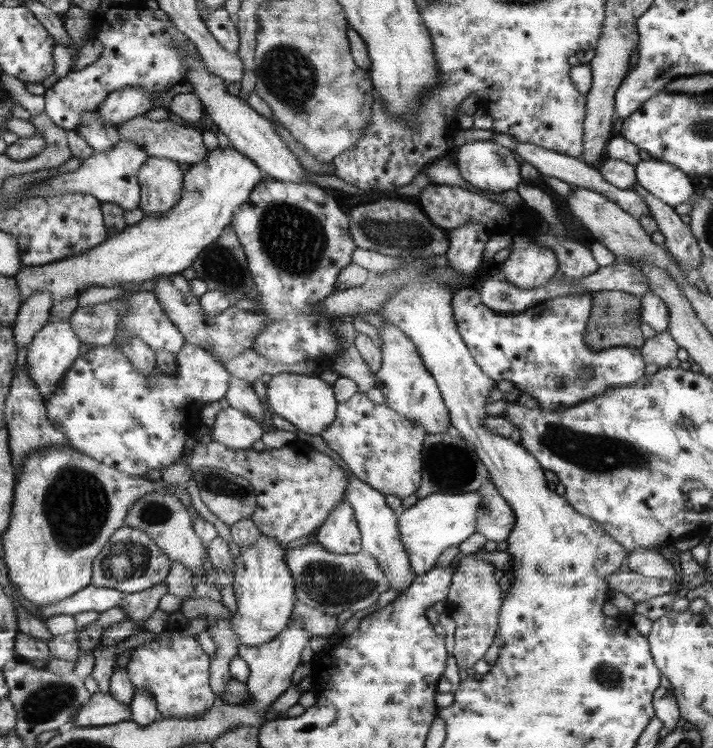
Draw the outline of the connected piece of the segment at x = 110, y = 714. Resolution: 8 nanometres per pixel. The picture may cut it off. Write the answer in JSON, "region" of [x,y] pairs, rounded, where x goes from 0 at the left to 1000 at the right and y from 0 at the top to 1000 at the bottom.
{"region":[[[129,928],[129,933],[104,955],[102,972],[154,971],[180,963],[185,957],[182,943],[174,943],[154,928]]]}

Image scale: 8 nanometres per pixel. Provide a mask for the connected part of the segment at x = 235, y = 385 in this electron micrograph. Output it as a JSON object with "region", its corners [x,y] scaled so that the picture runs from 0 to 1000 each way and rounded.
{"region":[[[325,503],[325,512],[321,519],[317,533],[323,544],[337,547],[339,551],[358,557],[358,561],[362,561],[369,572],[369,578],[379,578],[379,570],[373,567],[369,540],[362,533],[362,528],[359,528],[353,516],[342,507]]]}

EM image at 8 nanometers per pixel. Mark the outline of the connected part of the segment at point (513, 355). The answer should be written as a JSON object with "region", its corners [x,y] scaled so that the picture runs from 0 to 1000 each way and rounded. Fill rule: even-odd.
{"region":[[[668,384],[638,386],[634,402],[644,444],[677,497],[696,512],[715,508],[734,527],[752,532],[763,548],[808,543],[842,524],[884,516],[905,503],[906,484],[898,464],[830,468],[818,453],[832,413],[829,393],[785,396],[712,422],[676,406]],[[822,492],[833,495],[823,509],[811,501]]]}

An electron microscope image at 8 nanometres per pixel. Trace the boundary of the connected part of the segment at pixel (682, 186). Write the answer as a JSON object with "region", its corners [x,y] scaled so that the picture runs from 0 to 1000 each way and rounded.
{"region":[[[919,211],[900,213],[891,221],[891,230],[898,247],[900,247],[914,262],[919,262],[923,267],[945,278],[948,278],[951,273],[957,273],[957,270],[965,270],[968,262],[971,262],[973,257],[978,257],[971,238],[966,237],[964,231],[957,230],[952,225],[948,225],[947,221],[920,214]]]}

